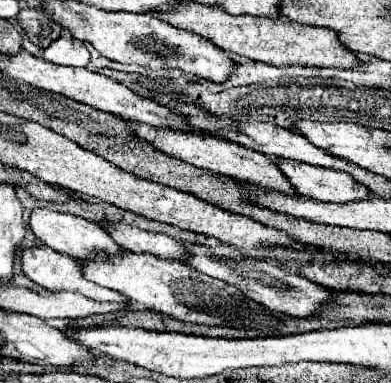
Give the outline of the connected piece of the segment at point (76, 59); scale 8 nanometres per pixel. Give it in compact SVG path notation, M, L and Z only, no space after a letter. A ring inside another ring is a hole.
M60 36L44 50L44 60L60 66L88 66L90 54L84 44L74 42L70 36Z

